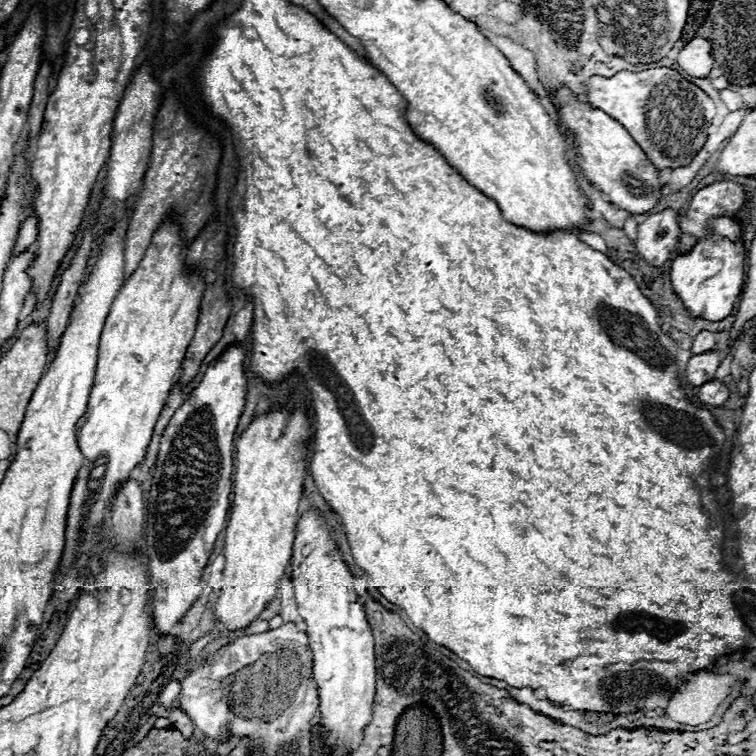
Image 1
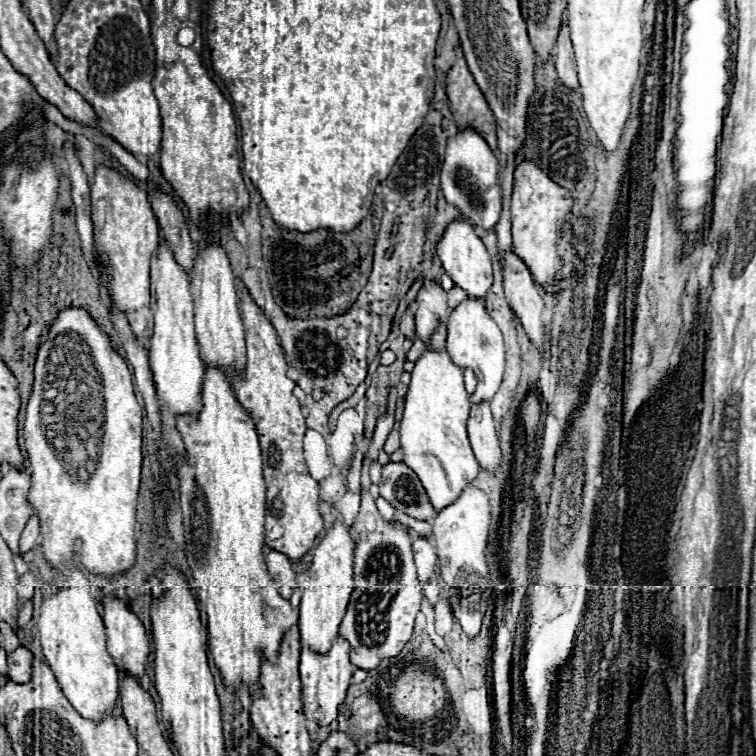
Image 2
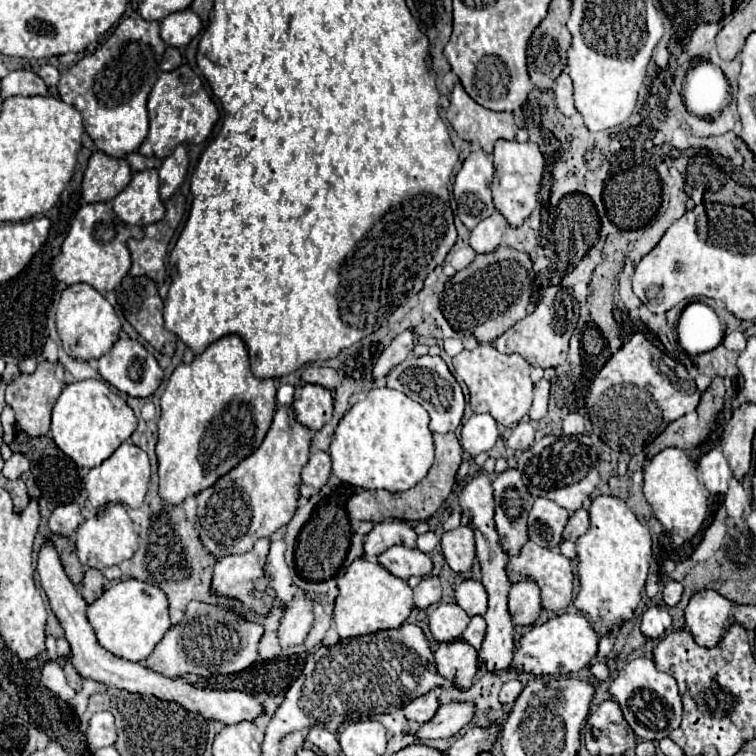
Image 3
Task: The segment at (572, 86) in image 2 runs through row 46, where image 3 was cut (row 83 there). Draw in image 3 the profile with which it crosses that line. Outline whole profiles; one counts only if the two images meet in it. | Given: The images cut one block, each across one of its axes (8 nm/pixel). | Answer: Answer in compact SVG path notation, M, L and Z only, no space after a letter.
M562 72L556 80L554 80L554 86L552 86L554 94L556 94L556 102L558 102L558 108L564 116L574 116L576 114L576 108L574 108L574 100L572 100L572 80L566 72Z

